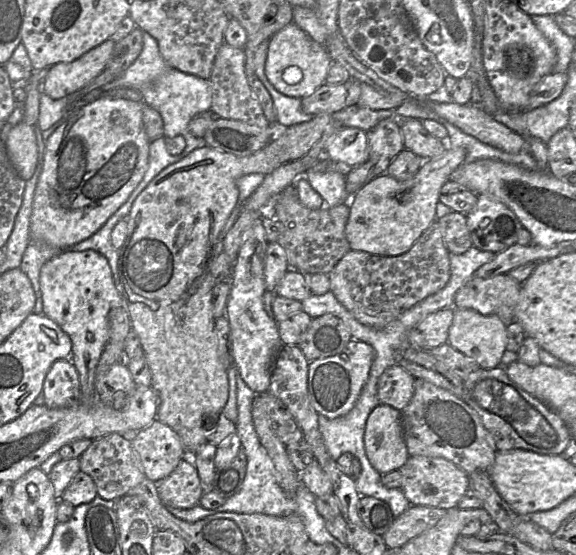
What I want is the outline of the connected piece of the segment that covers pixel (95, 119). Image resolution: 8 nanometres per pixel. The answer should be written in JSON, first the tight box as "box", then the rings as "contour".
{"box":[30,95,150,249],"contour":[[[101,95],[86,106],[73,109],[66,114],[59,126],[52,132],[48,140],[45,142],[44,164],[35,190],[30,220],[31,241],[55,247],[57,249],[71,247],[96,233],[119,209],[119,207],[127,201],[133,190],[141,182],[148,168],[150,141],[146,136],[143,125],[142,114],[144,105],[146,104],[143,102]]]}

